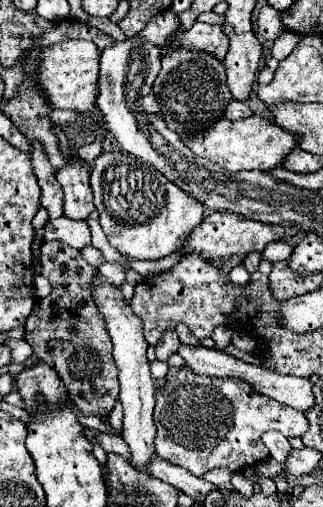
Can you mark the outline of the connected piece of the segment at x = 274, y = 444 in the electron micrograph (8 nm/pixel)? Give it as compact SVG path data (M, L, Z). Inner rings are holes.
M266 432L262 436L262 442L268 446L272 458L284 466L284 460L288 458L288 452L292 452L290 442L280 432Z

